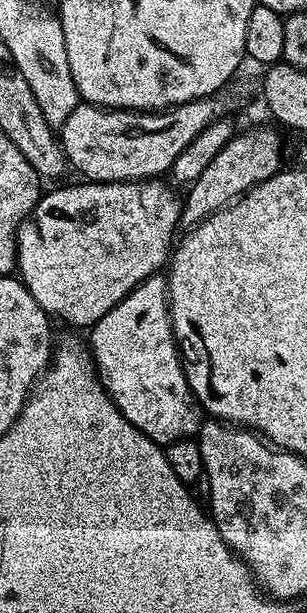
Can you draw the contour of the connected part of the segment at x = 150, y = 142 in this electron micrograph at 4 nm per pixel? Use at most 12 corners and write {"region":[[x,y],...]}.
{"region":[[227,86],[156,112],[79,102],[62,152],[95,184],[161,177],[234,114]]}

